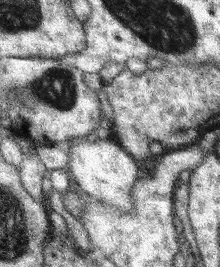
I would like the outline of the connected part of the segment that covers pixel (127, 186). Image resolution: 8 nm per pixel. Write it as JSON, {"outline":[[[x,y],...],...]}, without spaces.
{"outline":[[[82,137],[74,138],[74,143],[70,144],[66,150],[70,158],[66,169],[72,174],[72,178],[75,180],[76,185],[85,191],[90,199],[120,208],[120,210],[124,210],[124,212],[132,212],[132,210],[134,210],[134,203],[132,203],[132,187],[135,186],[135,183],[139,182],[141,167],[136,159],[134,159],[121,144],[114,140],[100,138],[90,142],[88,138]]]}

